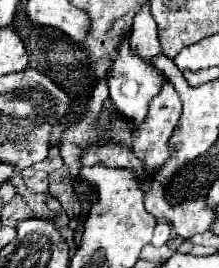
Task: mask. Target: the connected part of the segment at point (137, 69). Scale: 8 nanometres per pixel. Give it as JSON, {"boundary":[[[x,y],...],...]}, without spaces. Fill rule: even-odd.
{"boundary":[[[126,35],[119,44],[119,55],[107,73],[107,85],[109,85],[109,97],[117,107],[117,111],[123,113],[127,119],[139,123],[147,113],[147,101],[151,101],[151,97],[159,89],[159,81],[163,79],[163,73],[147,67],[143,61],[133,57],[129,49],[129,39],[130,35]]]}

